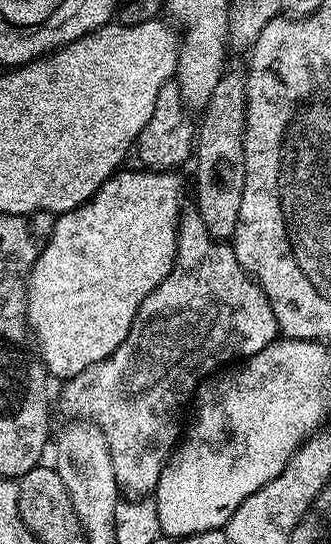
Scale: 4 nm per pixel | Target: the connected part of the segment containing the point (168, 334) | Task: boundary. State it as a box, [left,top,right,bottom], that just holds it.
[62,208,279,496]

